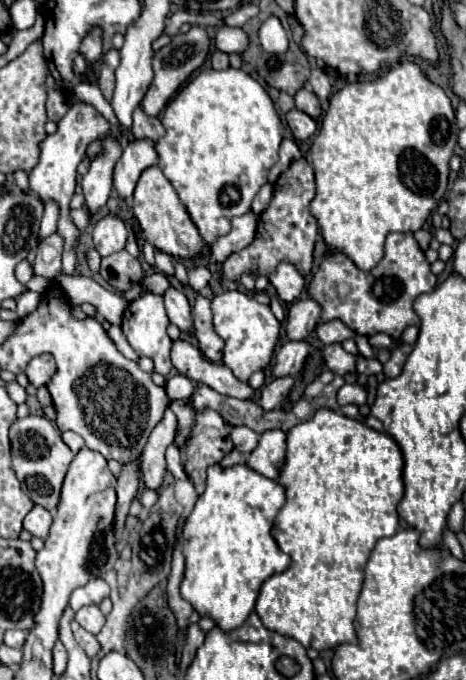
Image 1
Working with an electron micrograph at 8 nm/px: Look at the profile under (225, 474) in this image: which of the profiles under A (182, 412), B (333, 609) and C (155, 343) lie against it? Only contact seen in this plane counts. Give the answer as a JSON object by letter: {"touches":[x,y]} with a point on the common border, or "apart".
{"A":"apart","B":{"touches":[277,544]},"C":"apart"}

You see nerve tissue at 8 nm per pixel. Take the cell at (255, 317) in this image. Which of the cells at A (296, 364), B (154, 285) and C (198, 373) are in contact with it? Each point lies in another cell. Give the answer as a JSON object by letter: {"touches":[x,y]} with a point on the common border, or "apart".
{"A":{"touches":[274,356]},"B":"apart","C":{"touches":[233,372]}}

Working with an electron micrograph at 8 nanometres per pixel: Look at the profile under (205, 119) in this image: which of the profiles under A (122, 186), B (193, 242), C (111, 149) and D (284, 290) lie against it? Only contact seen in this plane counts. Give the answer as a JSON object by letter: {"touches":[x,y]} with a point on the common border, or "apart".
{"A":{"touches":[157,153]},"B":{"touches":[183,204]},"C":"apart","D":"apart"}

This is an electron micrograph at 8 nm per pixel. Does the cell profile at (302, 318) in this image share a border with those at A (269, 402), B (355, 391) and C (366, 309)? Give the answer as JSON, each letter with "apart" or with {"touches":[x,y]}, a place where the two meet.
{"A":"apart","B":"apart","C":{"touches":[317,303]}}

